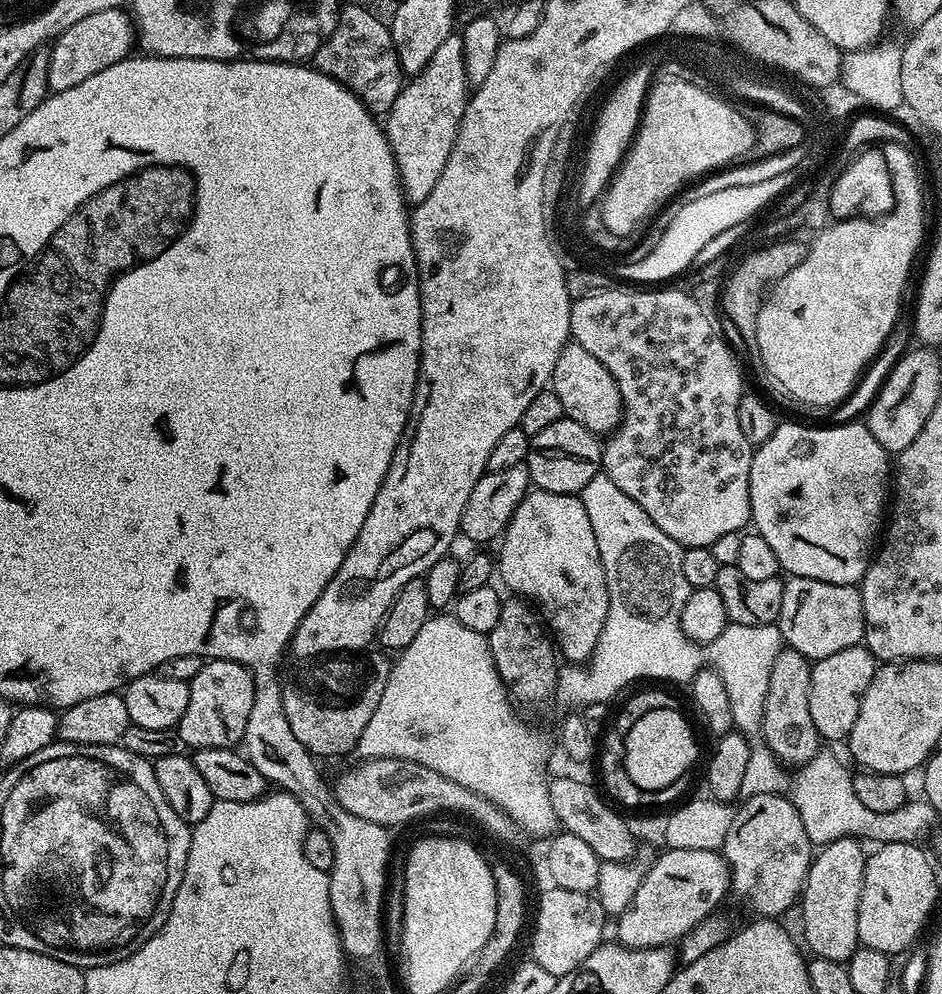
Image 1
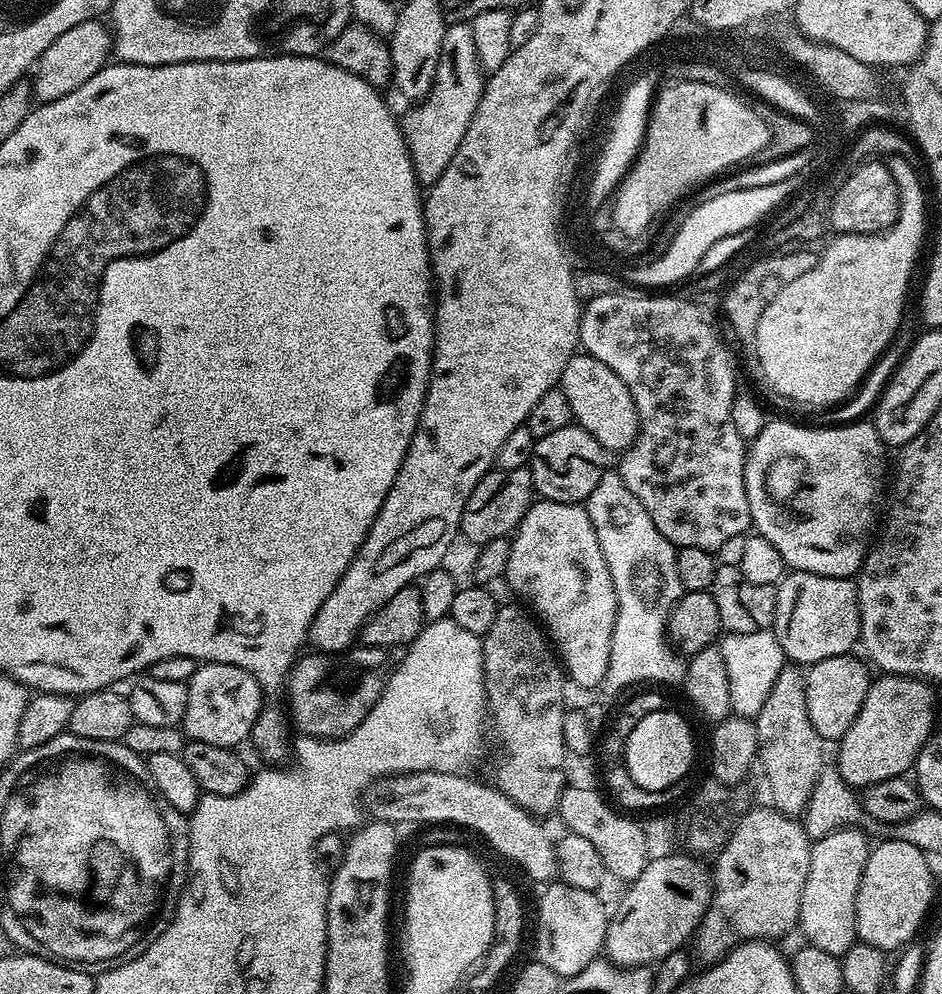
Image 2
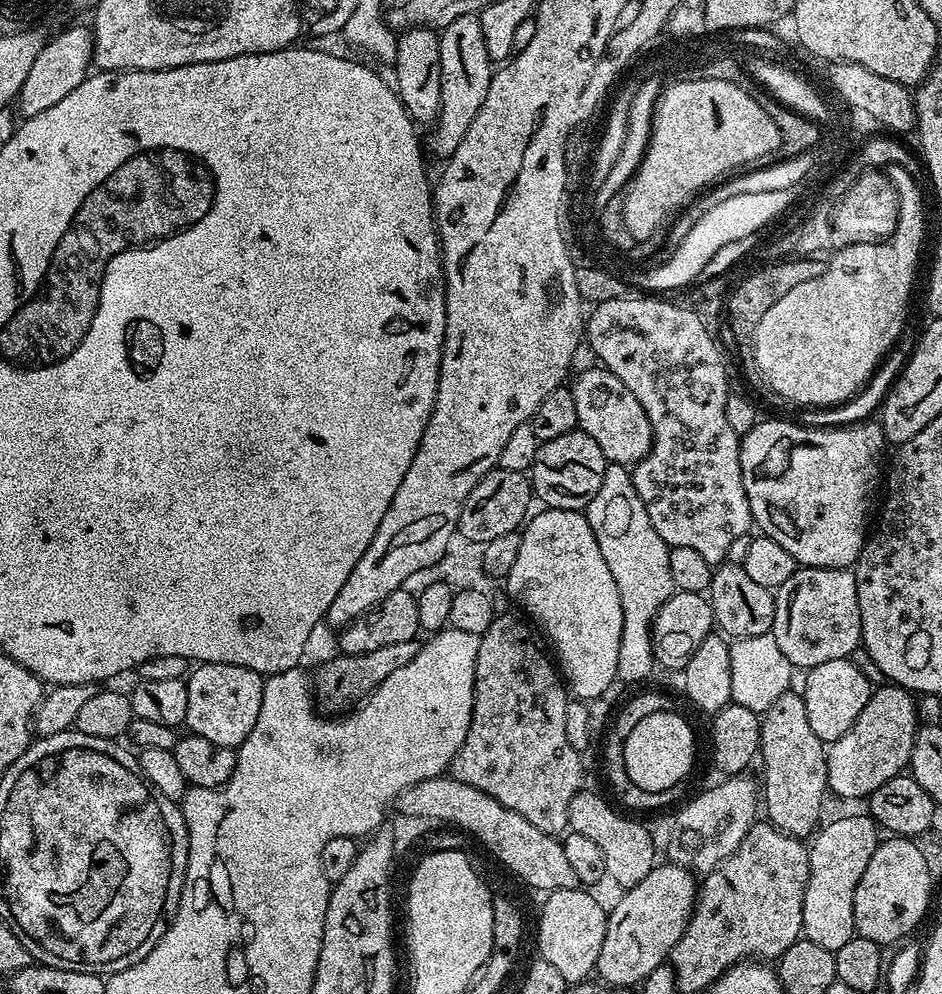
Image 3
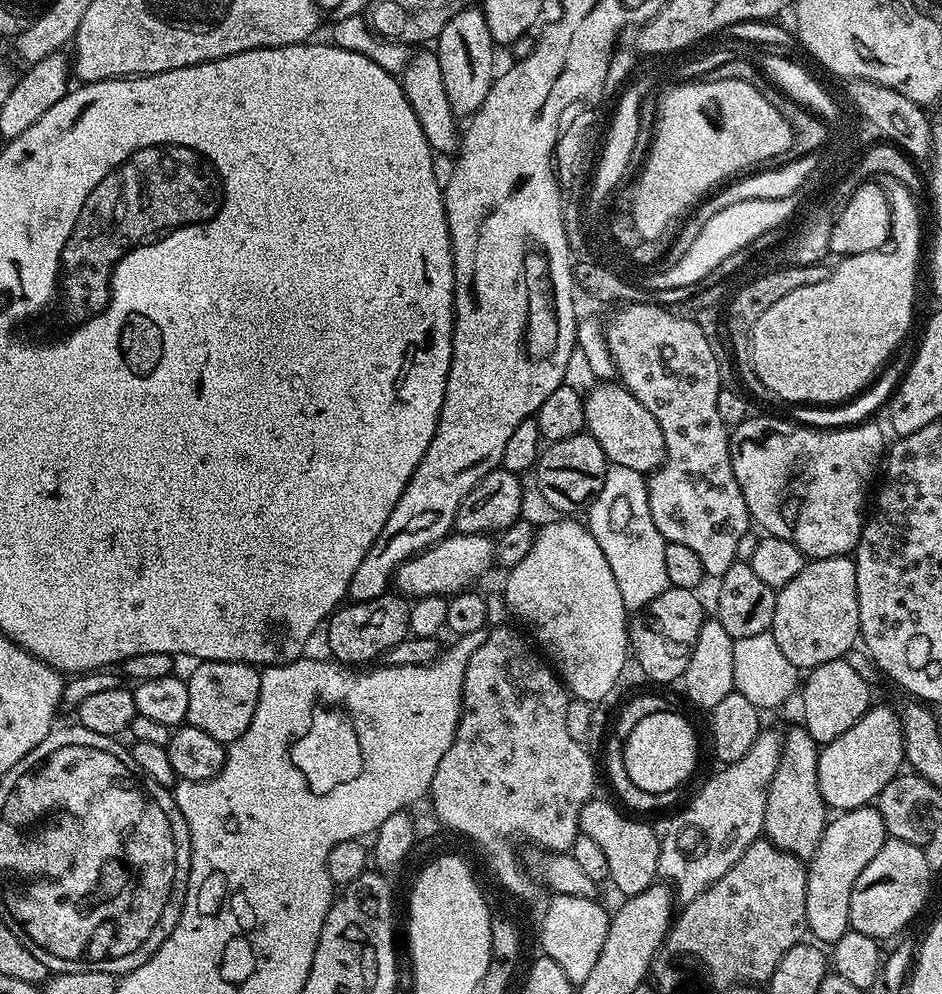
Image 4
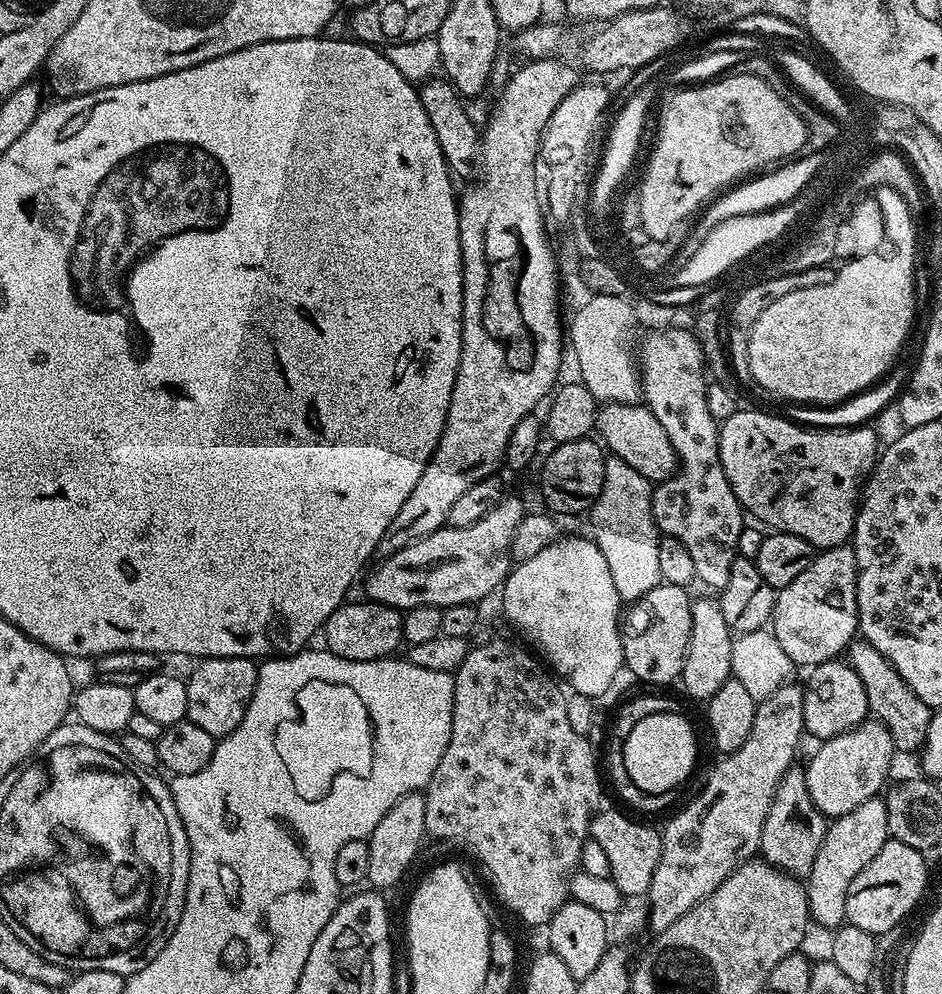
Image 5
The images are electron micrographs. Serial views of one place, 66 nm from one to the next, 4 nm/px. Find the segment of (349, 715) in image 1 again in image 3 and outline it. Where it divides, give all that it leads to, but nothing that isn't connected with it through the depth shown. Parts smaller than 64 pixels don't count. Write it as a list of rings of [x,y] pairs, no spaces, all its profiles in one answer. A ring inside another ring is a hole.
[[[414,639],[410,642],[398,642],[396,645],[382,646],[379,650],[370,650],[366,654],[358,654],[357,656],[336,654],[333,660],[318,665],[316,673],[311,673],[310,684],[315,692],[315,703],[321,709],[329,708],[329,710],[324,710],[332,714],[347,713],[363,704],[368,695],[379,684],[386,682],[386,678],[390,678],[391,673],[400,670],[408,662],[412,662],[420,653],[420,646],[421,641]]]

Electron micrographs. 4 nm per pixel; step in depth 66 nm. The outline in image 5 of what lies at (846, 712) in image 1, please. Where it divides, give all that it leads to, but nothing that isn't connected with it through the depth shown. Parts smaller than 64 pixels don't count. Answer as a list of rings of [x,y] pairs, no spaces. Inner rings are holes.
[[[843,659],[827,660],[815,665],[808,676],[808,684],[804,689],[804,731],[816,742],[834,738],[869,719],[866,686],[862,686],[862,678]]]

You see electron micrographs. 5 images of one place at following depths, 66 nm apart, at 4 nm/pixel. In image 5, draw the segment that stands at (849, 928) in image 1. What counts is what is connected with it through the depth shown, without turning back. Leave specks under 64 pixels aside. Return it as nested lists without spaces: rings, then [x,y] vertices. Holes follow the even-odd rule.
[[[880,798],[862,802],[862,806],[854,806],[850,814],[837,816],[829,823],[822,846],[814,858],[814,866],[806,877],[808,915],[815,923],[831,930],[845,923],[846,894],[850,890],[850,882],[854,882],[863,868],[870,866],[874,854],[882,850],[889,838],[886,806]]]

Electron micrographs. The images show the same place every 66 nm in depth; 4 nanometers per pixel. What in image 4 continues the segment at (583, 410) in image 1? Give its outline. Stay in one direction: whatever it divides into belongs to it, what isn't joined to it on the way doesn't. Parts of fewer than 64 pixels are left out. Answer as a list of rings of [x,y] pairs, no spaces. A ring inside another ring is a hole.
[[[596,382],[584,396],[584,427],[589,436],[602,446],[609,464],[626,466],[651,474],[664,463],[664,439],[662,426],[654,414],[630,394],[630,390],[619,382]]]

